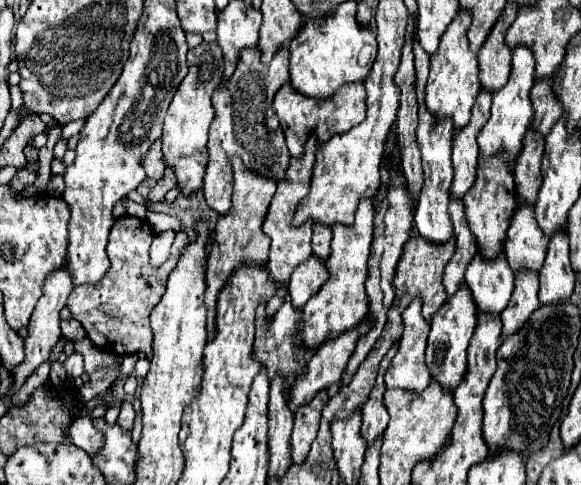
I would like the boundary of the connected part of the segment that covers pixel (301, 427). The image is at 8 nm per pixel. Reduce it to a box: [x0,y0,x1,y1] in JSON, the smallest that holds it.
[291,390,329,464]

